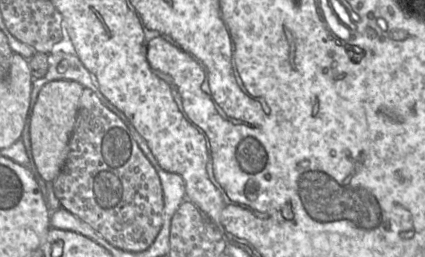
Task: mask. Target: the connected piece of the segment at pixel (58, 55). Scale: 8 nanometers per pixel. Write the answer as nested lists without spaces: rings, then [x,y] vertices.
[[[56,49],[48,54],[49,67],[45,76],[33,79],[32,90],[30,96],[30,105],[25,119],[25,125],[22,131],[23,143],[26,149],[27,156],[32,156],[31,140],[30,140],[30,120],[33,112],[33,107],[36,103],[38,94],[41,88],[48,82],[58,79],[74,80],[82,84],[84,87],[94,91],[100,101],[112,112],[114,112],[125,125],[129,119],[125,114],[114,106],[100,91],[94,77],[90,71],[84,66],[79,57],[72,52],[64,52]]]

